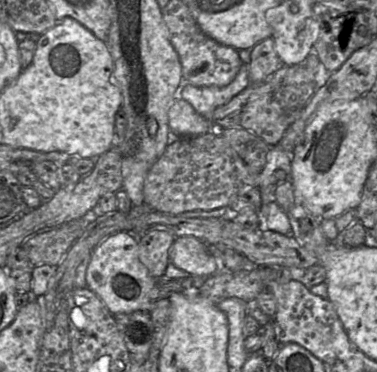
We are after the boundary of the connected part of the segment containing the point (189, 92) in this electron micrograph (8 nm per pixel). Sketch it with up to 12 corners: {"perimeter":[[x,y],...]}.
{"perimeter":[[249,65],[223,87],[183,84],[181,99],[210,120],[250,85]]}

